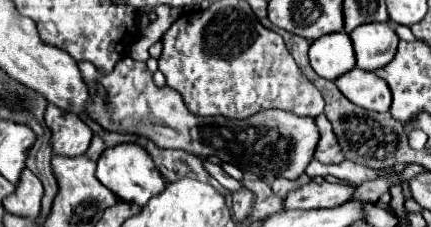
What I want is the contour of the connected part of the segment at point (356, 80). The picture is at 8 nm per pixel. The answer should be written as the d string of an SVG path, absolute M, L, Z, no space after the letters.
M353 67L345 75L337 77L335 85L351 103L359 107L379 111L379 113L391 107L389 85L373 71L361 71L359 67Z

